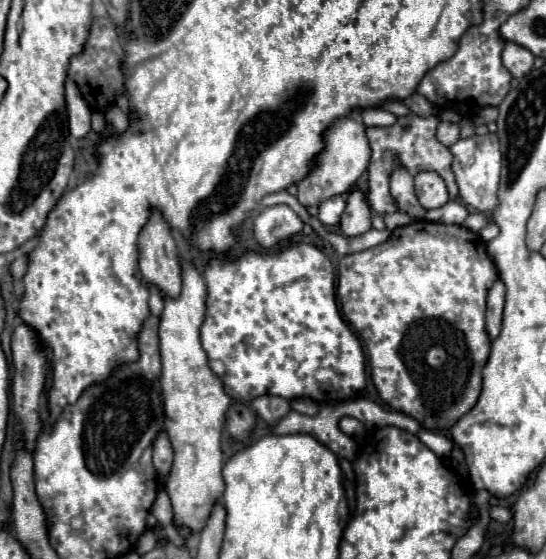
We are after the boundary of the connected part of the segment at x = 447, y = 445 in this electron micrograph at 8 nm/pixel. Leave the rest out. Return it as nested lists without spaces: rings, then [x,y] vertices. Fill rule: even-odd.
[[[420,430],[417,433],[417,437],[420,441],[430,448],[434,453],[440,457],[449,457],[453,448],[452,442],[440,434],[436,434],[432,431]]]

